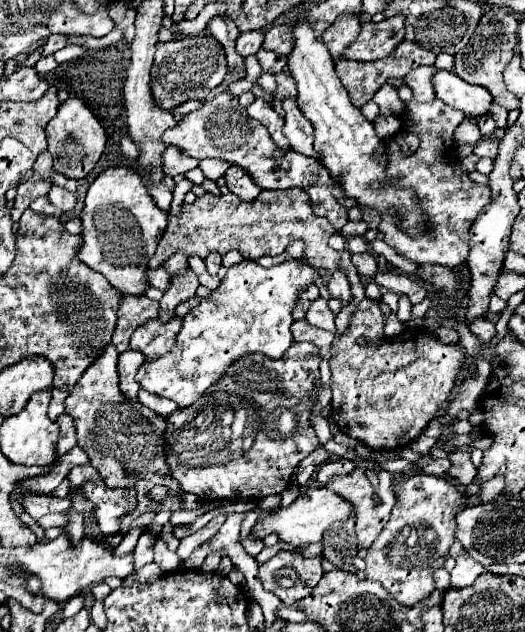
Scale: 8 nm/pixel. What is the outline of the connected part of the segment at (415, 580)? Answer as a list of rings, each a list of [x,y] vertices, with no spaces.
[[[425,472],[409,476],[399,486],[397,504],[393,506],[389,522],[367,550],[367,578],[381,582],[383,588],[405,606],[417,604],[429,596],[429,592],[435,590],[433,574],[443,568],[445,560],[449,558],[449,548],[455,542],[455,518],[469,506],[471,496],[467,496],[447,478],[431,476]]]

